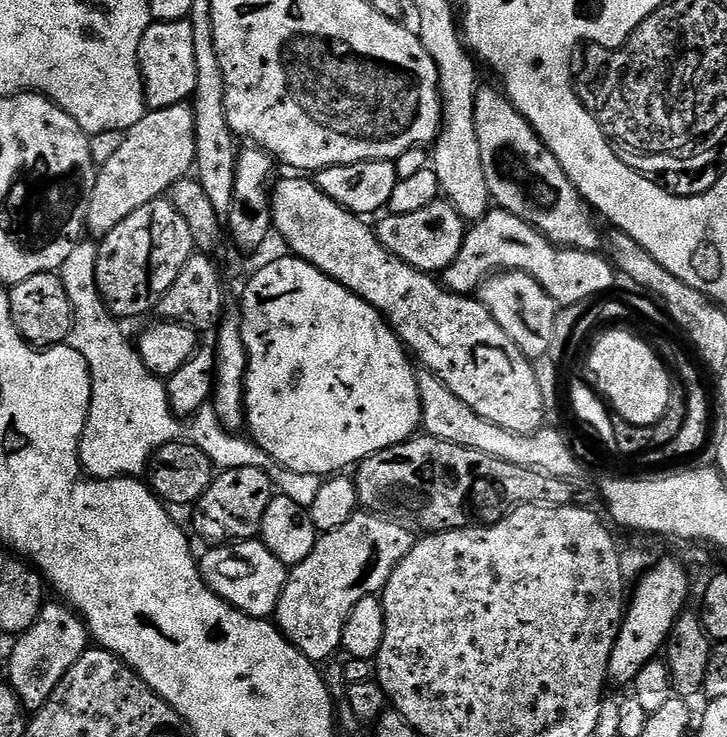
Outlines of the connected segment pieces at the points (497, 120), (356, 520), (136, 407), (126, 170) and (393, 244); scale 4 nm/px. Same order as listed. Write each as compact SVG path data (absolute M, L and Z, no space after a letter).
M481 83L474 98L474 131L478 134L478 151L482 154L482 170L486 174L486 186L490 190L495 207L505 208L510 214L522 218L534 230L538 230L550 242L561 244L564 248L577 248L587 252L600 252L606 240L596 229L597 217L588 203L580 197L580 192L570 182L566 170L554 158L554 154L542 142L542 138L530 126L530 122L508 100L499 87Z
M357 510L346 526L323 533L317 539L314 550L310 550L310 555L289 571L282 598L274 613L276 627L306 659L313 662L330 659L335 652L341 651L342 630L346 630L346 618L350 618L350 610L354 610L362 598L383 593L390 574L394 574L402 558L410 554L413 543L414 532L411 527L389 520L387 516L378 516L375 512Z
M81 242L74 246L70 258L60 267L59 277L66 286L66 294L72 303L72 335L70 343L74 350L86 358L92 375L92 401L88 411L88 421L80 439L80 464L89 476L97 480L117 480L120 476L140 478L147 473L152 456L162 446L179 441L181 417L172 412L168 401L165 381L149 372L142 362L139 351L124 337L120 329L121 321L109 312L104 300L96 289L96 249L95 243Z
M185 102L154 108L145 111L144 117L124 133L122 146L118 146L117 152L106 158L104 164L99 165L94 190L90 194L90 206L88 207L88 222L86 232L89 237L102 238L118 226L118 222L126 222L134 210L142 210L146 202L154 202L161 199L165 194L171 193L172 187L179 180L185 179L193 171L195 165L195 114L193 105Z
M443 199L434 201L430 206L417 210L415 214L383 217L384 221L378 224L378 235L382 246L390 250L402 262L414 266L418 270L429 274L443 273L444 269L458 258L458 250L462 250L462 242L466 231L466 221Z

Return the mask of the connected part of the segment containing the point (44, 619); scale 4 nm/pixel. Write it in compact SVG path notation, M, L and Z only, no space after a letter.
M63 602L55 603L45 603L39 618L34 622L34 626L30 626L30 630L26 630L15 637L13 644L16 645L13 646L12 653L8 656L8 676L6 676L6 682L20 699L24 711L29 714L36 713L47 702L50 694L54 694L54 686L58 686L58 682L62 682L66 670L70 666L74 666L74 662L78 662L78 658L82 658L82 654L88 651L90 647L88 628L84 621L67 604Z

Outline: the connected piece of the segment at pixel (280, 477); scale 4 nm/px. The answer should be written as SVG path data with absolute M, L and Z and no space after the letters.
M211 406L197 410L191 424L191 439L210 457L217 469L238 470L242 466L254 466L270 477L273 485L278 489L279 495L291 498L294 502L298 502L298 506L303 508L308 509L310 506L314 506L314 497L318 495L318 490L322 490L324 485L321 476L318 474L298 474L294 470L277 464L274 458L270 458L270 454L266 454L266 450L262 450L257 444L253 444L251 439L243 438L244 440L242 440L241 435L233 434L225 429Z

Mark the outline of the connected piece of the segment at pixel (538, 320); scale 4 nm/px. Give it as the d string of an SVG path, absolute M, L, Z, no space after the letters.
M497 272L488 277L478 289L478 299L490 310L494 322L506 330L506 338L522 350L529 360L536 362L538 358L547 357L550 342L554 338L554 322L558 305L530 274L525 272Z

